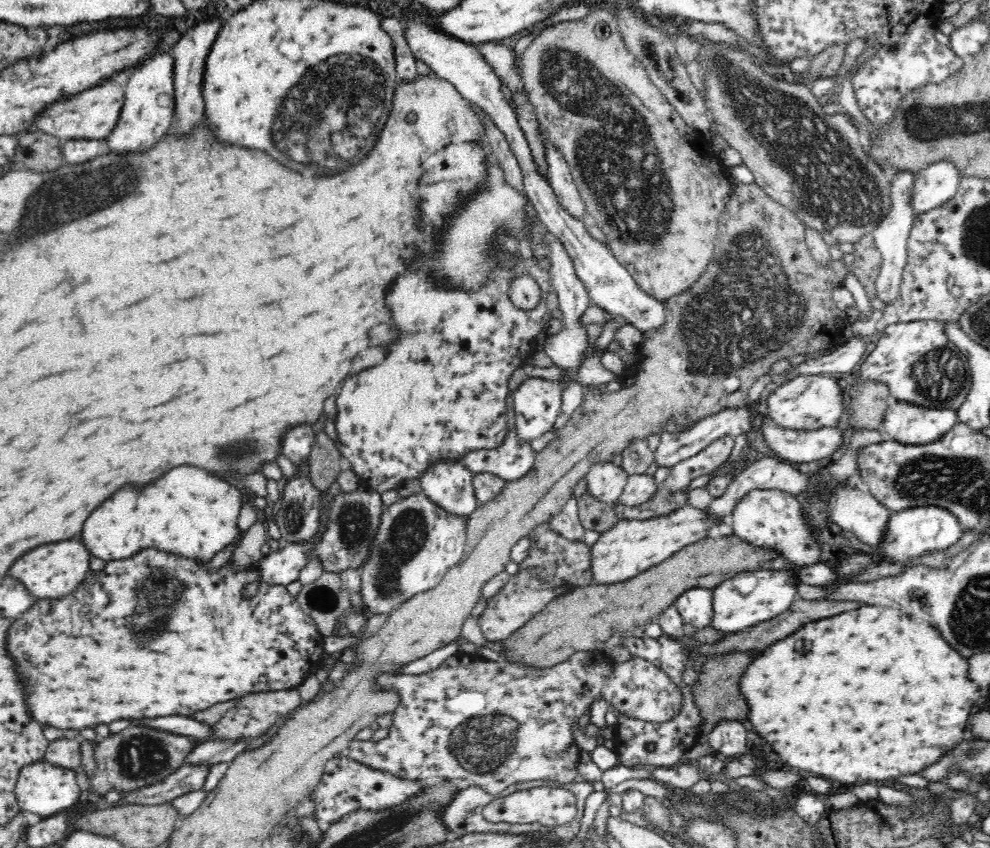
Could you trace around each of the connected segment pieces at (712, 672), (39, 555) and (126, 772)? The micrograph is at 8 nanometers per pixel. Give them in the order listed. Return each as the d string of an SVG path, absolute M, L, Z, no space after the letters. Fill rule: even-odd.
M731 651L722 655L712 655L708 657L706 663L699 666L698 678L700 682L693 686L696 707L702 713L702 722L699 726L699 732L701 732L699 743L708 741L708 732L712 730L713 726L716 726L716 723L722 720L741 722L748 716L748 704L746 704L746 698L742 696L740 682L742 682L742 676L746 674L750 662L756 658L756 652L760 651Z
M64 540L58 544L44 544L14 562L10 568L10 576L26 584L35 600L59 599L76 590L76 586L84 580L90 566L90 552L80 540Z
M148 724L128 726L122 732L99 738L92 746L96 772L93 770L93 774L88 776L92 786L89 790L96 794L108 794L114 790L127 793L154 786L184 766L186 757L197 744L196 739L174 732L162 732L148 727Z

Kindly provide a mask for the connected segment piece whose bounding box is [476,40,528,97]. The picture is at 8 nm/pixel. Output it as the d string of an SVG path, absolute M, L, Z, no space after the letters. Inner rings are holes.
M496 40L482 42L476 46L478 53L484 57L484 61L494 71L502 85L505 85L513 95L522 93L528 97L514 49Z

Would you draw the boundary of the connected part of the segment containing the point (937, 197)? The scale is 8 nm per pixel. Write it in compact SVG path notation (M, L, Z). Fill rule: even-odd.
M948 161L936 162L919 171L912 194L916 216L951 200L959 190L962 177L958 165Z

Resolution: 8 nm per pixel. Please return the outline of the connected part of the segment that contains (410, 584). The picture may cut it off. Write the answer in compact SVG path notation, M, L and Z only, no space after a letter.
M422 492L410 496L400 496L390 506L384 507L380 524L370 540L370 550L366 560L360 564L360 597L362 608L367 614L389 614L404 604L409 598L421 592L429 591L440 584L442 577L450 567L462 558L466 542L466 517L456 517L432 503Z

